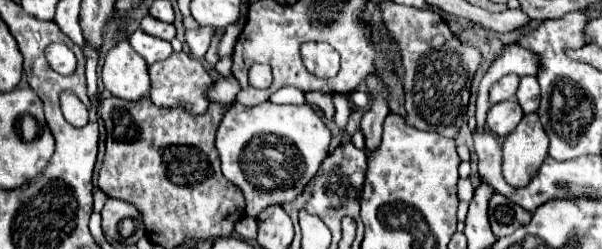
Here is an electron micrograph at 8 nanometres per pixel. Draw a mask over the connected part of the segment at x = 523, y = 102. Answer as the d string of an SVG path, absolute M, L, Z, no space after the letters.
M522 76L520 78L520 86L516 92L516 100L522 106L524 114L536 112L538 104L540 104L540 88L534 76Z

